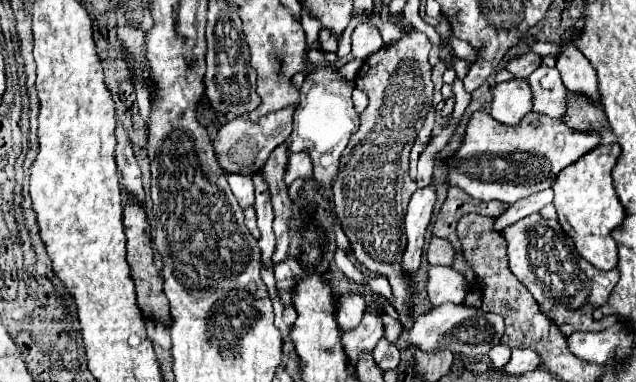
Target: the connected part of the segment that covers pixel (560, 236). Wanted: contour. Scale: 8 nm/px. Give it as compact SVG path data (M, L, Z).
M530 214L512 226L506 226L504 238L508 240L510 270L530 290L530 294L538 300L540 310L560 328L564 336L570 336L576 330L600 332L617 323L618 316L595 320L592 312L608 300L618 280L618 272L604 272L590 266L576 252L574 242L562 230L558 220L544 220L540 214Z

